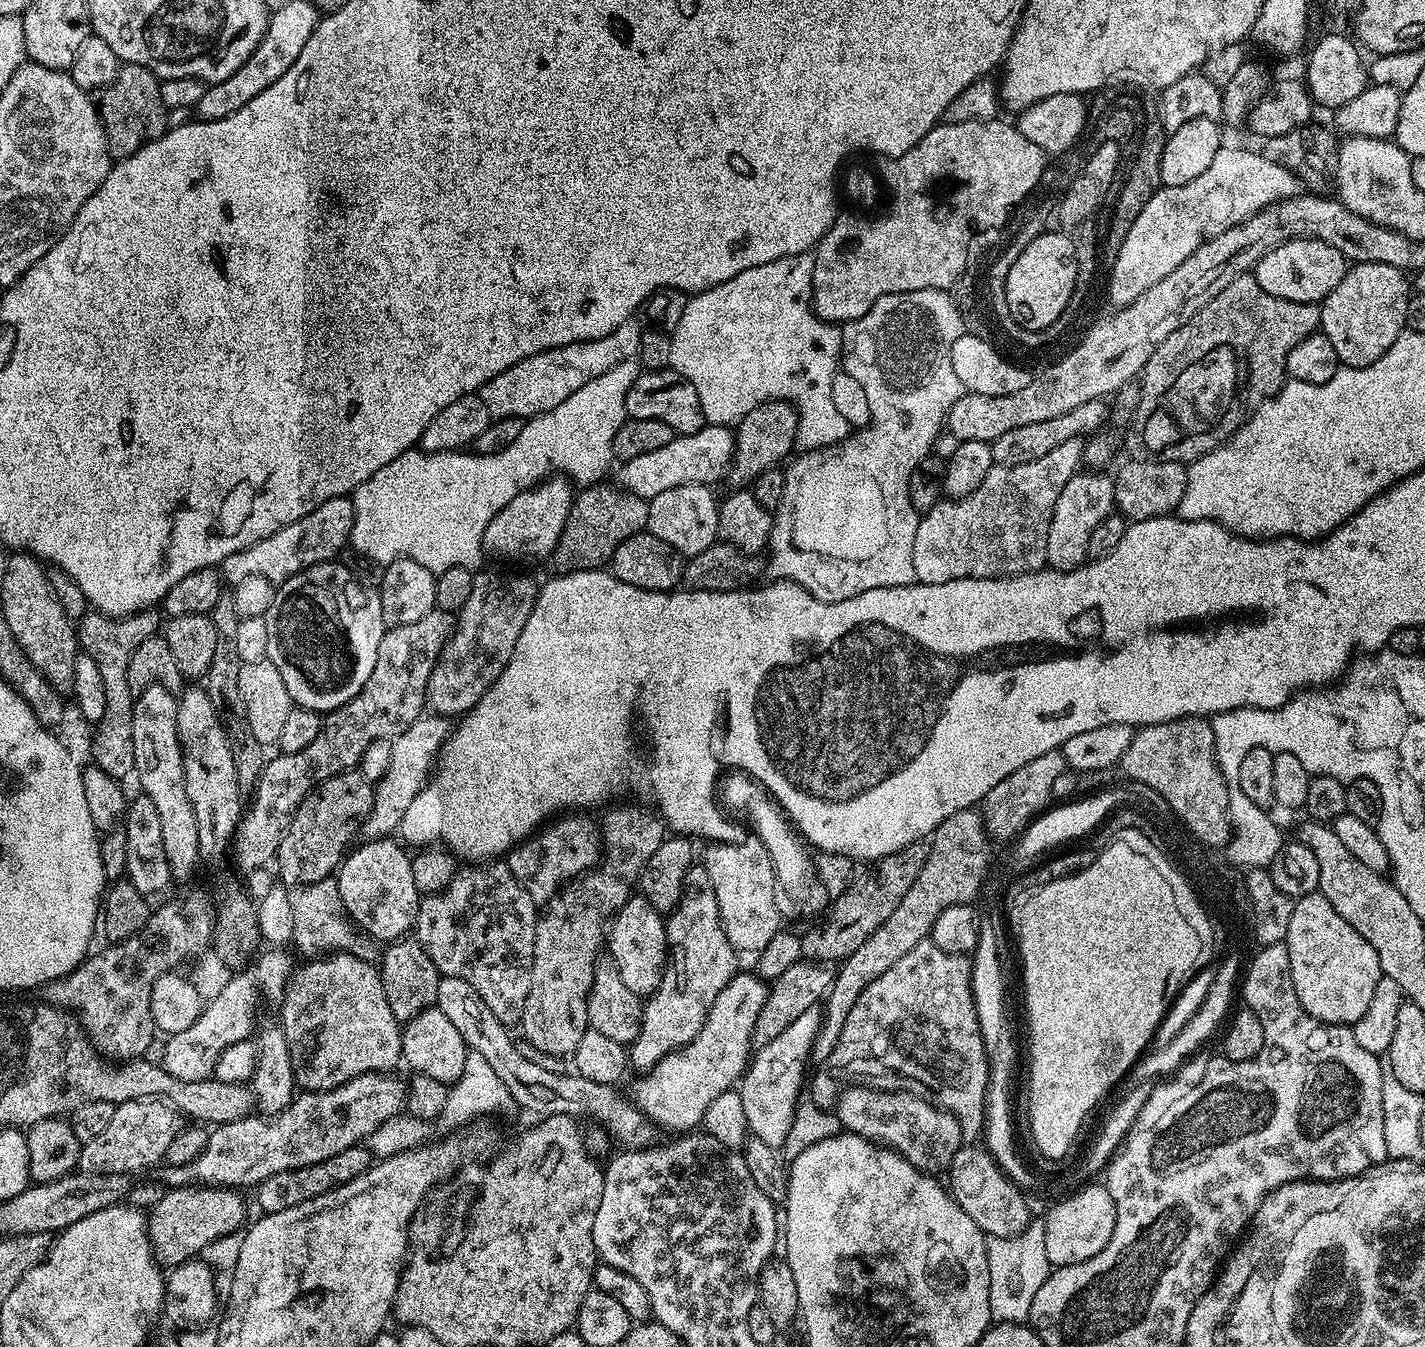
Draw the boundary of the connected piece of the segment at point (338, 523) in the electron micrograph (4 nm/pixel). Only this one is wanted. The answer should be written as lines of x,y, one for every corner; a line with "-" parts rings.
348,496
330,498
330,502
322,502
306,518
298,518
298,522
290,522
290,526
282,526
282,530
274,530
270,538
262,538
248,548
238,550
224,559
222,576
229,585
235,586
242,578
250,578
250,574
258,574
271,584
285,584
290,577
304,568
315,564
332,562
345,551
352,538
354,510

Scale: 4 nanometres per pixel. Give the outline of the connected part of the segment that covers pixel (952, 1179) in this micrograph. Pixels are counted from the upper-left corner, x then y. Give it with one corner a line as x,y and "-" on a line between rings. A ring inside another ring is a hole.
961,1146
947,1169
947,1187
953,1200
974,1218
974,1222
989,1237
1016,1236
1030,1223
1025,1193
1002,1171
991,1152
980,1146

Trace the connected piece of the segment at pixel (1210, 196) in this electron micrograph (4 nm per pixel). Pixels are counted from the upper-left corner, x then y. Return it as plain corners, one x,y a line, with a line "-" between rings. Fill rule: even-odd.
1221,146
1218,154
1214,154
1214,162
1194,182
1186,182
1186,186
1161,186
1127,225
1128,233
1116,252
1112,277
1108,280
1109,302
1117,309
1125,308
1142,290
1150,290
1154,282
1162,282
1174,266
1182,266
1207,237
1222,234
1266,206
1297,195
1301,188
1293,172
1278,166
1278,162
1270,162
1263,151

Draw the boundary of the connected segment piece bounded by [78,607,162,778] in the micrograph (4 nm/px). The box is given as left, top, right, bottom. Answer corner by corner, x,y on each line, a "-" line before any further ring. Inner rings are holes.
155,607
133,612
131,616
105,616
103,612
89,610
78,622
79,647
83,655
94,658
94,666
98,666
98,674
102,676
102,691
106,694
102,718
91,729
91,763
110,776
124,778
134,769
134,742
130,734
134,693
128,681
128,667
136,647
146,638
157,635
161,628
162,616

